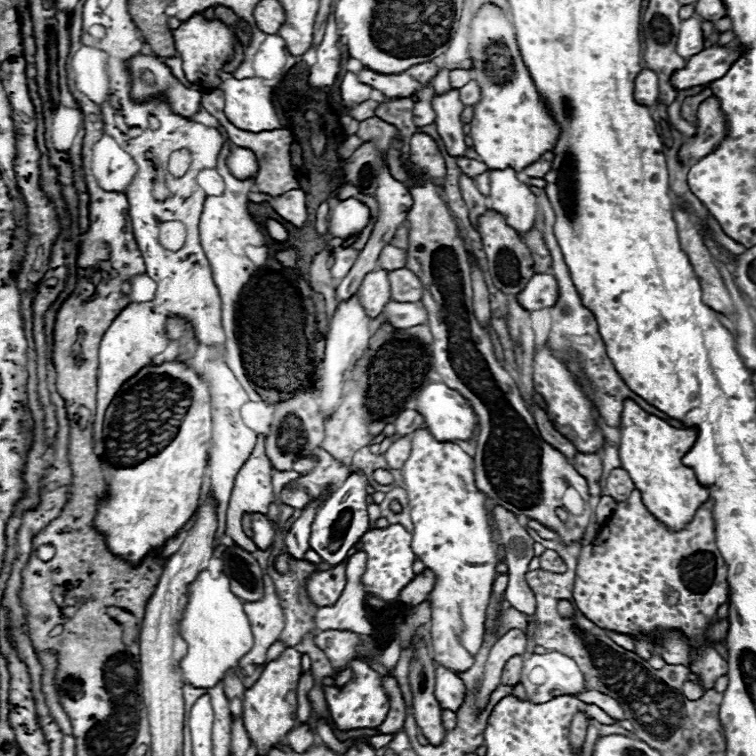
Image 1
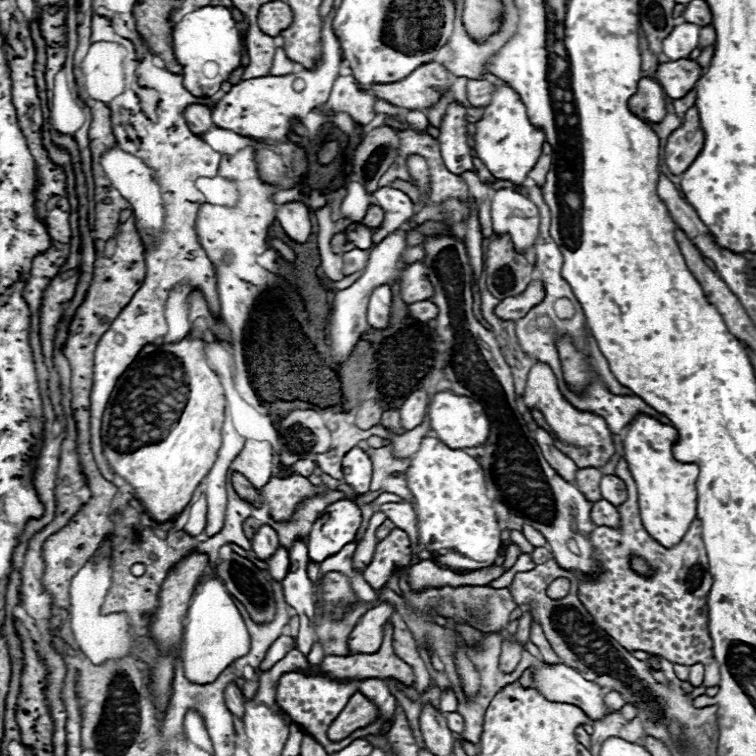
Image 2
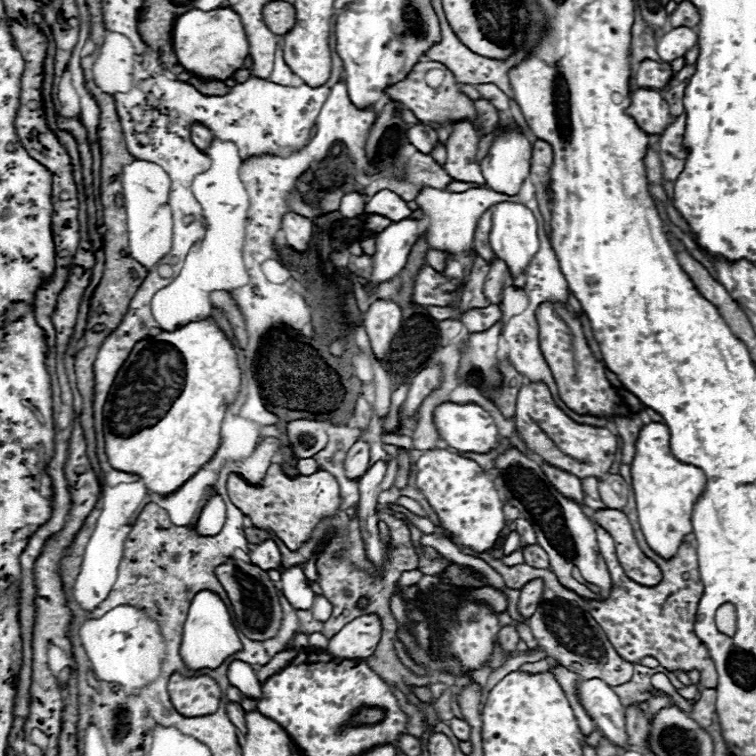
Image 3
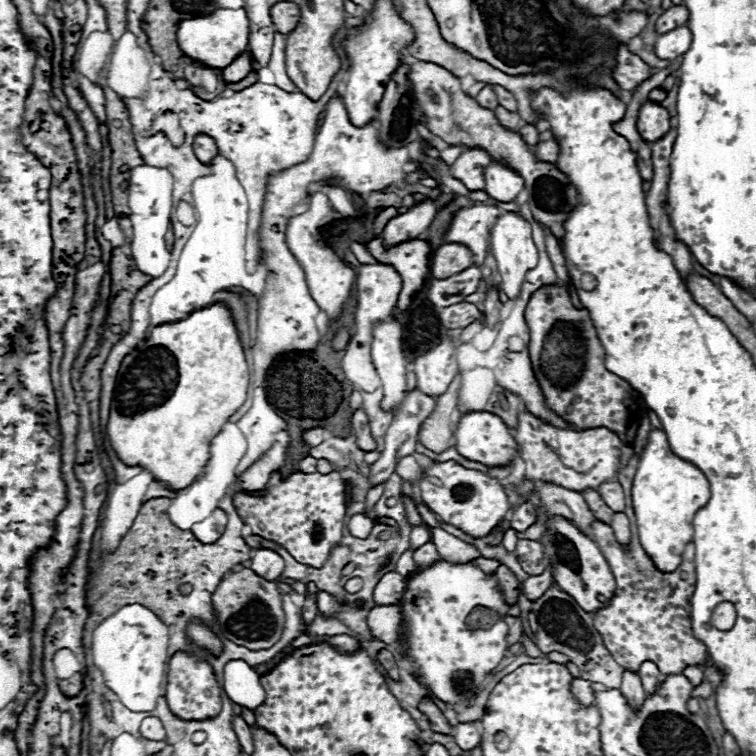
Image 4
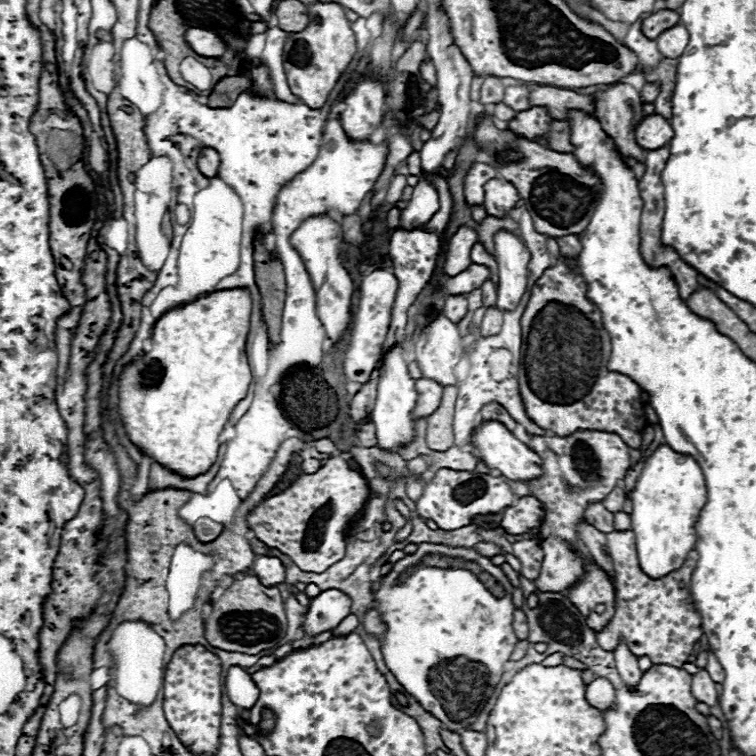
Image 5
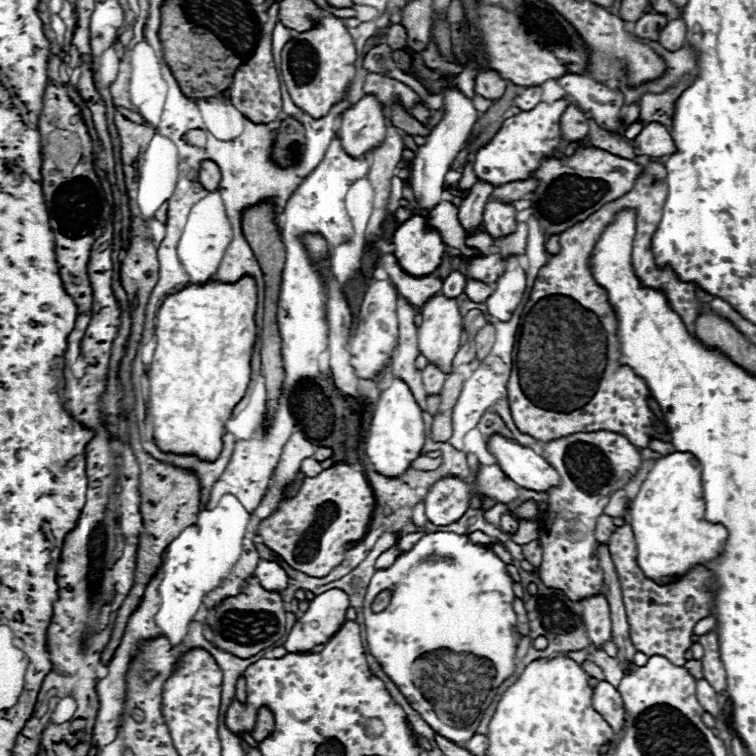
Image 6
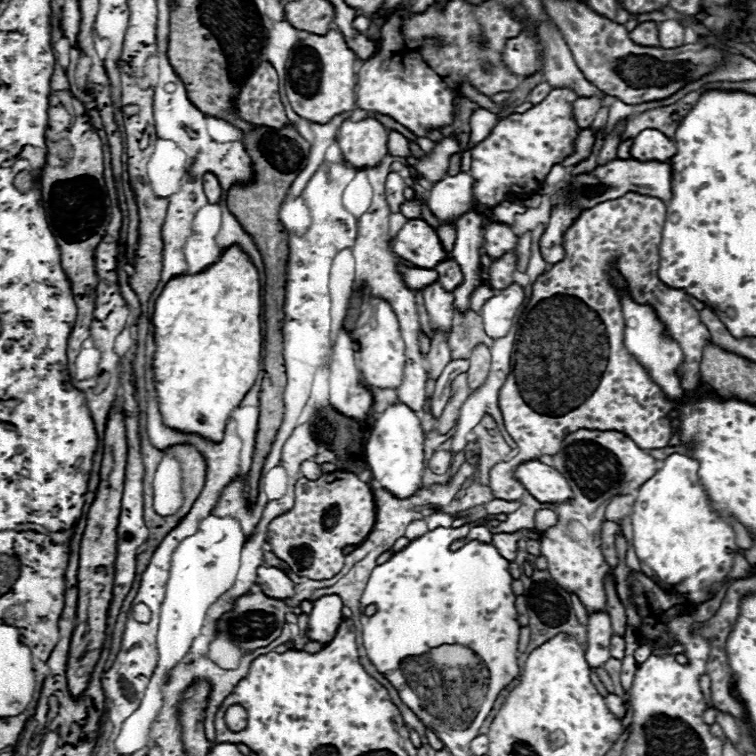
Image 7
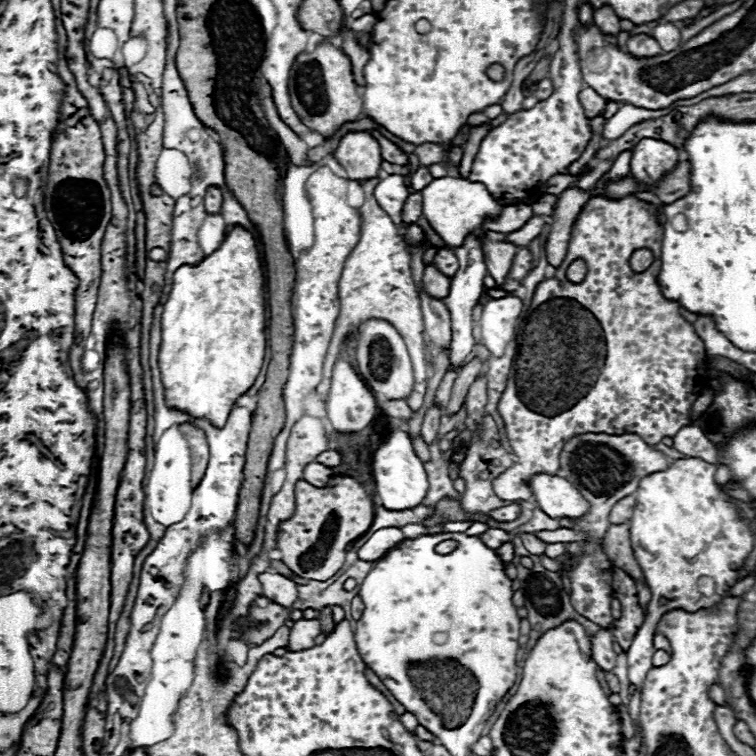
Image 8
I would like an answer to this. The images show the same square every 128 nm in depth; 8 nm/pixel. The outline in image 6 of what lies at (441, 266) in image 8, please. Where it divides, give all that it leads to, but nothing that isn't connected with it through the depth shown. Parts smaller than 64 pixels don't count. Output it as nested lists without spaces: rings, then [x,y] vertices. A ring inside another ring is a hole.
[[[452,270],[450,276],[444,280],[442,294],[446,294],[446,298],[456,298],[464,292],[464,288],[466,288],[466,276],[458,270]]]

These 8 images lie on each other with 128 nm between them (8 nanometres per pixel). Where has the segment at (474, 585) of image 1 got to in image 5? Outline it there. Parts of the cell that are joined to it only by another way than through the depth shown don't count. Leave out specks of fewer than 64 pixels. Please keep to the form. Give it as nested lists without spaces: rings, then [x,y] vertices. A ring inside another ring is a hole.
[[[442,468],[434,474],[434,478],[424,486],[422,496],[416,502],[416,512],[422,520],[434,520],[442,530],[456,530],[460,526],[468,526],[472,518],[484,514],[496,514],[506,506],[512,506],[516,496],[512,488],[504,482],[504,476],[494,478],[490,474],[476,474],[466,470],[450,470]]]

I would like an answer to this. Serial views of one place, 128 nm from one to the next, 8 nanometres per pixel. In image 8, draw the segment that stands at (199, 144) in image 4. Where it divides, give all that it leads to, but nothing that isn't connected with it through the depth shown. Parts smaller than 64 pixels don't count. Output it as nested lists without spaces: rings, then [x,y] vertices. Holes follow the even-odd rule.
[[[210,186],[206,190],[204,206],[206,206],[206,212],[210,212],[210,214],[218,214],[220,212],[220,208],[222,208],[222,190],[218,186]]]

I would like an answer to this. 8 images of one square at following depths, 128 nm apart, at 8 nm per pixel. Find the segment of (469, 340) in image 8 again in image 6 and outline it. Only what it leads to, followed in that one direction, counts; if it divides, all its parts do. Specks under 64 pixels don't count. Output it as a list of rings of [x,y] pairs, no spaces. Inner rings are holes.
[[[476,180],[474,186],[468,190],[468,196],[460,202],[458,220],[464,226],[464,230],[470,232],[470,236],[474,236],[478,232],[478,226],[482,224],[486,200],[490,198],[492,192],[494,192],[494,186],[490,186],[490,182]]]

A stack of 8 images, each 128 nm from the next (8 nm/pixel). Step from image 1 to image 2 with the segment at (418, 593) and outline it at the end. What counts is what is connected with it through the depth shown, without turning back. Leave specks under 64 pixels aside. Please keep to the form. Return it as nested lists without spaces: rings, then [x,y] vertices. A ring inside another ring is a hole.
[[[422,560],[408,570],[408,584],[414,592],[424,588],[442,588],[442,586],[486,586],[498,576],[502,576],[502,566],[482,568],[472,574],[456,574],[452,570],[440,568],[430,560]],[[380,602],[376,608],[368,610],[354,632],[350,634],[350,650],[356,654],[374,654],[380,650],[382,636],[384,636],[384,624],[394,612],[394,604],[390,602]]]

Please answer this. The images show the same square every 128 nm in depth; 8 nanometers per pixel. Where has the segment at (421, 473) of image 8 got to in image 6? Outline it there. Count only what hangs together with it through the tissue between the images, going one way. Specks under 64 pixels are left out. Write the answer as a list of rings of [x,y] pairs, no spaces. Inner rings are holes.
[[[392,378],[390,386],[380,392],[378,400],[374,402],[374,414],[370,432],[366,438],[366,454],[376,468],[376,472],[384,476],[400,476],[418,456],[426,442],[422,408],[414,400],[410,388],[402,378]]]

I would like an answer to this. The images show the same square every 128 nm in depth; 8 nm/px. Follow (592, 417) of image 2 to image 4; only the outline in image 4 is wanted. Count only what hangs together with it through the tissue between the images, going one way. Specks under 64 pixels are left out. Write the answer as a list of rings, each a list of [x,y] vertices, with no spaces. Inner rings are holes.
[[[522,410],[518,420],[524,424],[524,422],[530,422],[530,426],[536,430],[536,434],[560,456],[562,464],[574,468],[576,472],[590,472],[590,470],[596,470],[600,472],[602,476],[606,476],[606,480],[611,480],[616,477],[618,473],[618,462],[620,462],[620,448],[622,448],[622,442],[620,438],[608,430],[608,428],[594,428],[594,430],[572,430],[572,428],[556,428],[552,424],[546,424],[544,420],[536,418],[534,414],[530,414],[528,410]]]

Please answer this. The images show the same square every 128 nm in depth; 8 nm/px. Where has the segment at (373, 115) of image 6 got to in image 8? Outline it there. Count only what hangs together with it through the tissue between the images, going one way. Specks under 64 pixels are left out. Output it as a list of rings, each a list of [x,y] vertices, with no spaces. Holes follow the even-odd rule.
[[[370,132],[344,134],[334,156],[346,168],[348,178],[358,182],[374,178],[380,170],[380,164],[384,162],[380,144]]]

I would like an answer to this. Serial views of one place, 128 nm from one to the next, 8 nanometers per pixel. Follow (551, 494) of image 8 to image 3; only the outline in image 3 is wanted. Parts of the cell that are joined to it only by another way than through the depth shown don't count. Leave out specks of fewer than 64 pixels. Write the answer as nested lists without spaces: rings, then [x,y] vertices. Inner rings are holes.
[[[444,402],[434,412],[440,438],[460,452],[490,452],[498,446],[498,428],[492,416],[478,404]]]

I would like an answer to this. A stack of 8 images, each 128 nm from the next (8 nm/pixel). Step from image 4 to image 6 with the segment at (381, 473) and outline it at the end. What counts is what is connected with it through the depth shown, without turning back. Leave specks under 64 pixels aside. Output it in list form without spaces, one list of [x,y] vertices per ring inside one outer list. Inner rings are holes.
[[[428,364],[424,370],[422,370],[422,384],[424,384],[424,390],[428,396],[432,394],[440,394],[442,390],[442,384],[446,380],[446,374],[442,374],[436,366]]]

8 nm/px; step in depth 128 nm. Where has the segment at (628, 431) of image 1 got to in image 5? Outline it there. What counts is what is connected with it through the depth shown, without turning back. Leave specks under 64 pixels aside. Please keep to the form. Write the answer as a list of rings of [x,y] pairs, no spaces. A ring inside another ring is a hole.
[[[660,444],[646,460],[634,488],[632,500],[632,532],[636,534],[638,560],[650,578],[662,578],[678,570],[686,554],[696,544],[694,524],[706,504],[706,482],[698,462],[692,456],[678,454],[670,446]]]

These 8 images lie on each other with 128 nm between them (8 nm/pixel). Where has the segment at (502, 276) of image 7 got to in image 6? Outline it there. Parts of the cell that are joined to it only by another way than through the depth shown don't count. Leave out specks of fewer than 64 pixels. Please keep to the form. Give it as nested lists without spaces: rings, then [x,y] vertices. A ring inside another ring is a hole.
[[[500,254],[470,260],[468,270],[466,270],[466,278],[478,280],[478,282],[484,282],[484,284],[496,282],[498,276],[504,272],[504,264],[500,260],[502,260]]]

